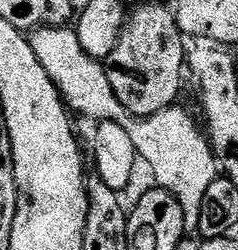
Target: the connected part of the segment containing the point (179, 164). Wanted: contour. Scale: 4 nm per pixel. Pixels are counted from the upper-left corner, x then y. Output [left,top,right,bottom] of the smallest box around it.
[34,27,218,233]

